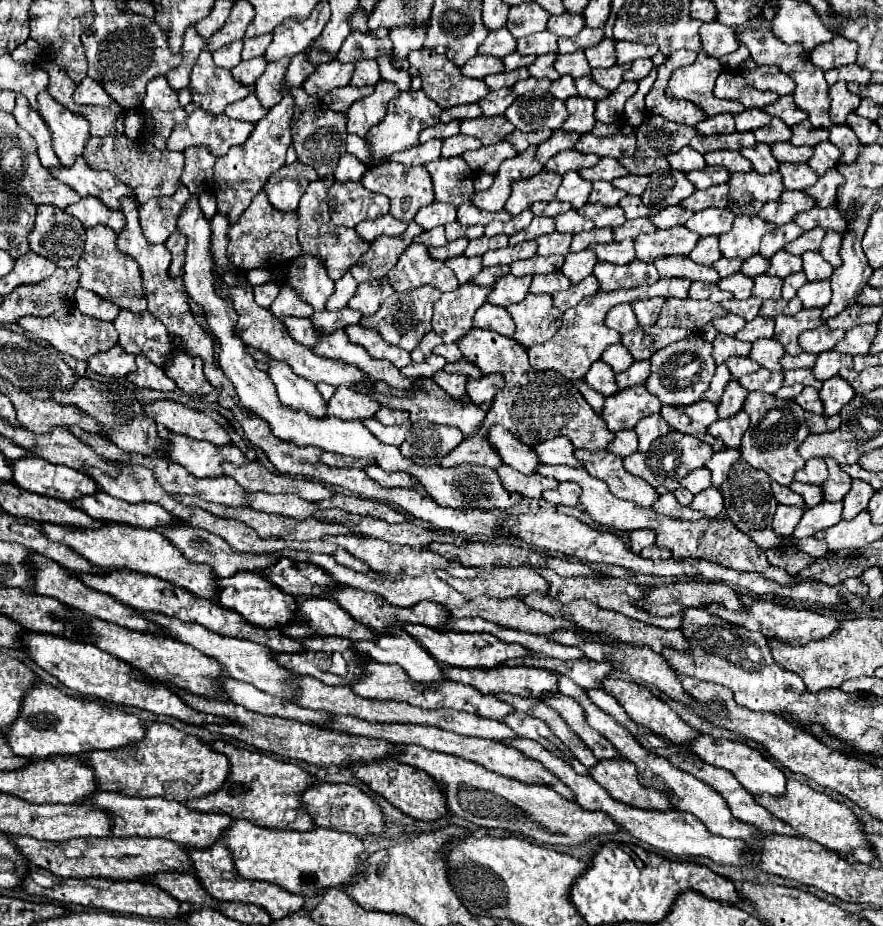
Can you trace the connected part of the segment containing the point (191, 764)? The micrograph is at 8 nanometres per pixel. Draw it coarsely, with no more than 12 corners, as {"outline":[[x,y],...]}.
{"outline":[[168,723],[92,751],[98,789],[182,803],[218,791],[224,753]]}

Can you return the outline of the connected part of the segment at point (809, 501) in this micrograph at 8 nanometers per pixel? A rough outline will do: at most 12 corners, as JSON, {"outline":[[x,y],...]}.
{"outline":[[792,483],[792,491],[802,495],[806,507],[824,501],[822,487]]}

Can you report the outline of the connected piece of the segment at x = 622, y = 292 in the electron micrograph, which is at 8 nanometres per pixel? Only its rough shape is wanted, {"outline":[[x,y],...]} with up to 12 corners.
{"outline":[[688,279],[598,291],[562,315],[538,371],[578,381],[621,335],[604,324],[612,307],[658,295],[686,299]]}

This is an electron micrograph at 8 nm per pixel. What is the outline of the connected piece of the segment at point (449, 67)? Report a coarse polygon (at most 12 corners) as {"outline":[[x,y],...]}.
{"outline":[[428,49],[408,55],[422,91],[442,109],[478,103],[482,79]]}

